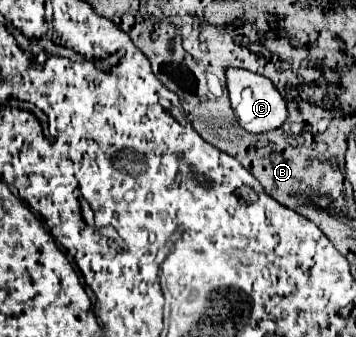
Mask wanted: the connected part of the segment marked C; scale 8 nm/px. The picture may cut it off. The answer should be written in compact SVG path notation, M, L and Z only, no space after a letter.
M228 69L226 79L228 79L230 103L232 103L232 109L235 111L239 125L242 125L242 129L246 129L248 133L266 133L270 129L282 127L282 123L286 121L286 101L276 91L276 87L272 85L270 79L250 73L246 69Z

